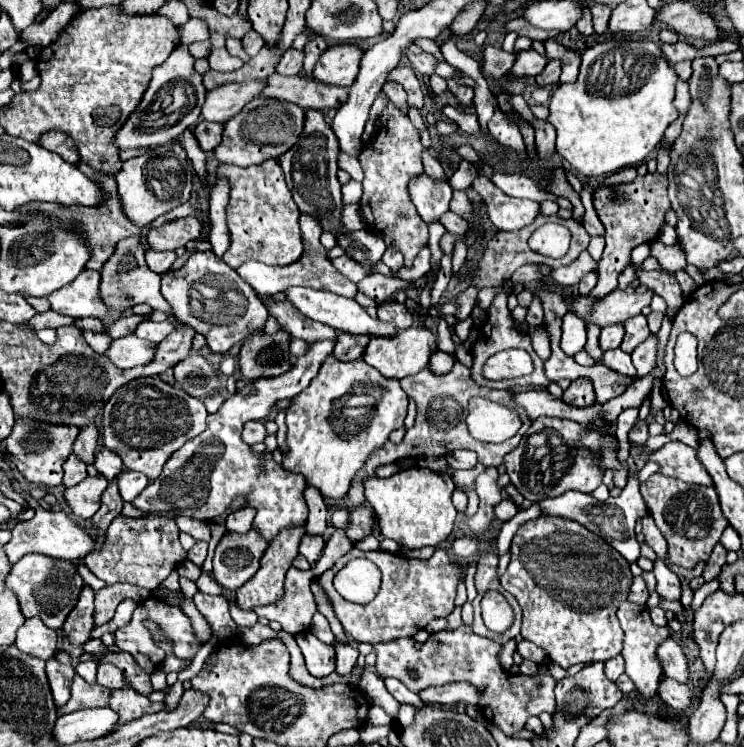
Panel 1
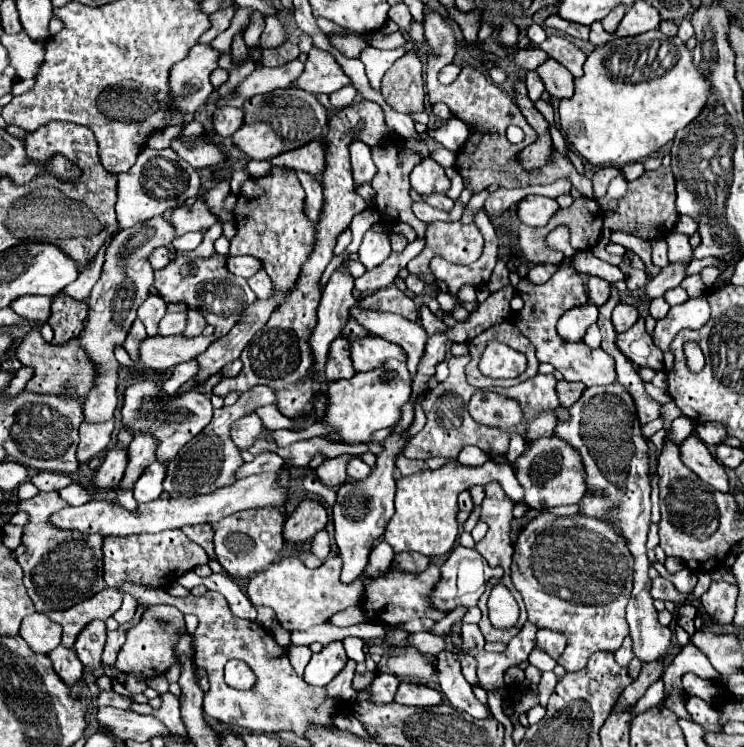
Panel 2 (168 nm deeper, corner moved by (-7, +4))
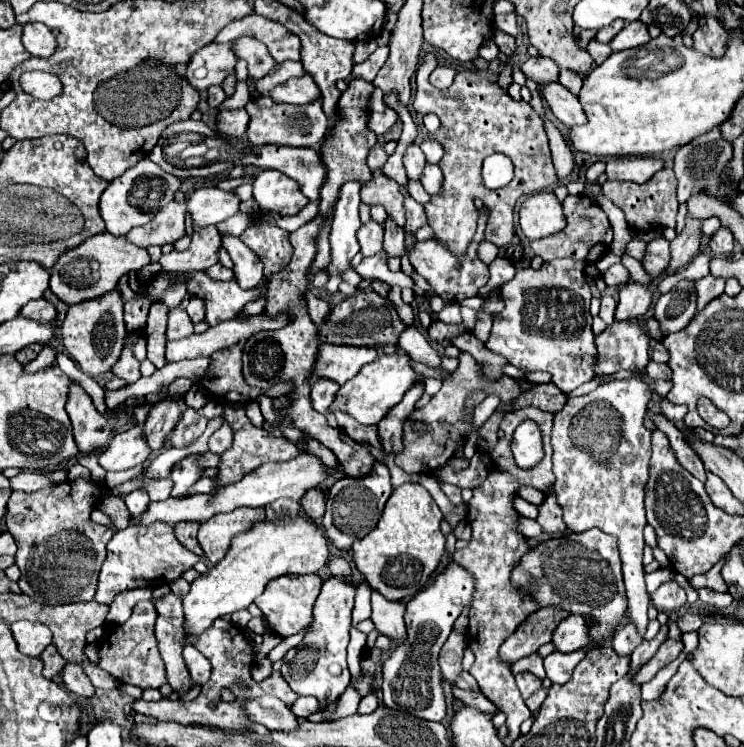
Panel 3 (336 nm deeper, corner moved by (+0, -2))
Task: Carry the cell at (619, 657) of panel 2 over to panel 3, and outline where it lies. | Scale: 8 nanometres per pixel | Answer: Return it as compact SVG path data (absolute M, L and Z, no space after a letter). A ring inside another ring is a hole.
M632 625L620 627L616 637L612 637L612 647L618 655L630 655L640 643L642 643L642 637L640 633L636 633L636 629L632 629Z

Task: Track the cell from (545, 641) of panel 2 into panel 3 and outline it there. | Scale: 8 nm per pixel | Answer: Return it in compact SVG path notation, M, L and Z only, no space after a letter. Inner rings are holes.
M570 615L568 619L564 619L554 631L552 641L556 645L556 651L572 653L576 649L590 645L592 643L590 627L592 627L592 619L584 615Z

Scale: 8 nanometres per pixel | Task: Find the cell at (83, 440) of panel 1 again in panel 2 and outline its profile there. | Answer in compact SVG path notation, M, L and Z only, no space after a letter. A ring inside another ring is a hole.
M153 217L135 227L121 229L105 251L103 273L91 291L89 317L81 333L83 347L87 349L91 361L99 367L95 387L91 389L83 407L83 415L87 423L107 423L107 419L113 419L113 411L117 407L115 383L119 369L119 363L113 357L113 347L125 341L131 323L137 319L137 307L151 295L151 285L155 283L155 275L151 263L147 263L147 255L151 255L151 251L161 245L169 245L173 239L175 235L171 223L165 217Z

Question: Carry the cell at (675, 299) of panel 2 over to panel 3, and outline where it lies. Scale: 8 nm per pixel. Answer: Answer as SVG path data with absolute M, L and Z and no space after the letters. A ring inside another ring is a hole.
M682 279L672 291L660 295L654 305L654 319L660 323L660 333L666 337L684 329L696 313L696 281Z

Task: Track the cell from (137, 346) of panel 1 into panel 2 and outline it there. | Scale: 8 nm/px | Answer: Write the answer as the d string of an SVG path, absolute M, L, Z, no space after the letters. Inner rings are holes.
M171 335L171 337L145 337L139 343L139 363L149 369L171 369L183 361L197 359L215 337L183 337L183 335Z

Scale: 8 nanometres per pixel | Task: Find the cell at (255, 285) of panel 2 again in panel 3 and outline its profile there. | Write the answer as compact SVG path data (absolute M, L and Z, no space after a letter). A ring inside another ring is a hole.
M224 233L222 235L222 247L228 251L230 259L234 261L234 271L238 277L238 285L242 289L252 289L256 285L256 269L262 269L260 259L256 259L256 253L248 249L238 237Z

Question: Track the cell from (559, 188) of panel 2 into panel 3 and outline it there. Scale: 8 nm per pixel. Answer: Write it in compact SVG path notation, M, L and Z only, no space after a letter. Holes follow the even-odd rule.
M544 117L544 129L546 129L546 135L550 139L550 149L552 149L552 159L554 159L556 173L564 181L572 173L572 169L574 169L574 155L572 155L572 151L568 147L568 141L552 125L552 121L548 117Z

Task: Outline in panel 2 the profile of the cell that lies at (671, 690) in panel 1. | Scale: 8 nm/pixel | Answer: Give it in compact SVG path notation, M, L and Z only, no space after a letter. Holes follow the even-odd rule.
M689 695L687 697L687 711L691 713L693 721L699 723L705 731L719 731L717 729L719 711L715 707L711 707L709 703L703 703L703 699Z

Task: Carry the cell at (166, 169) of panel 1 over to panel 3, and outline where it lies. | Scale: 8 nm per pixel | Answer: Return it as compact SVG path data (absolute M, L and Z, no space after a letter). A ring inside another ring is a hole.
M144 157L138 165L128 169L122 177L110 181L100 197L100 215L106 223L106 229L116 235L126 235L132 227L148 223L160 207L168 205L174 199L174 193L180 189L180 179L160 169L148 157ZM122 229L122 231L116 231Z

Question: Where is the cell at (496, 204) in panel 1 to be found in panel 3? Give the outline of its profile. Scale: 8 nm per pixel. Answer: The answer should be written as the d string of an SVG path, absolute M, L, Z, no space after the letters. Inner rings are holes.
M554 191L530 195L520 207L520 227L528 239L542 239L566 227L562 203Z

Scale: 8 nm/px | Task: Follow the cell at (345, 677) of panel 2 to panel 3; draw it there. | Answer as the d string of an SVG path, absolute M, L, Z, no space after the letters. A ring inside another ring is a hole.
M298 697L290 709L292 709L292 713L294 713L298 719L302 719L302 717L306 717L306 715L310 715L310 713L316 713L316 709L318 709L316 703L318 703L318 701L312 699L312 697Z

